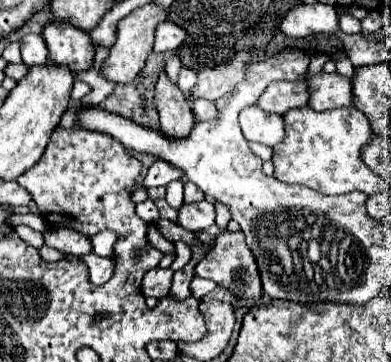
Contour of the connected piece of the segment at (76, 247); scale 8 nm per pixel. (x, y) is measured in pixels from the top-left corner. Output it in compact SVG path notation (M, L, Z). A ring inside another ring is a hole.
M45 229L43 237L47 247L53 247L65 255L83 255L91 251L89 239L73 229Z

